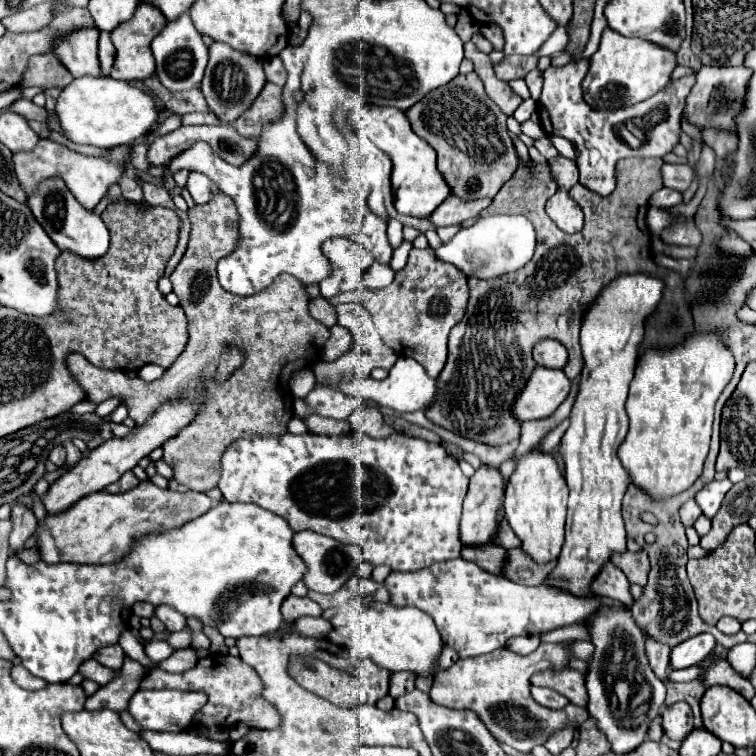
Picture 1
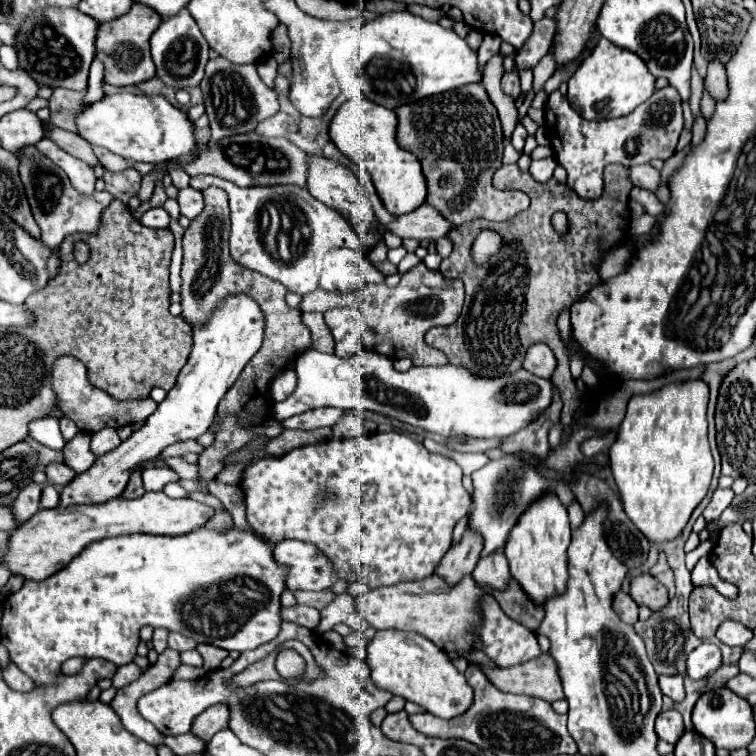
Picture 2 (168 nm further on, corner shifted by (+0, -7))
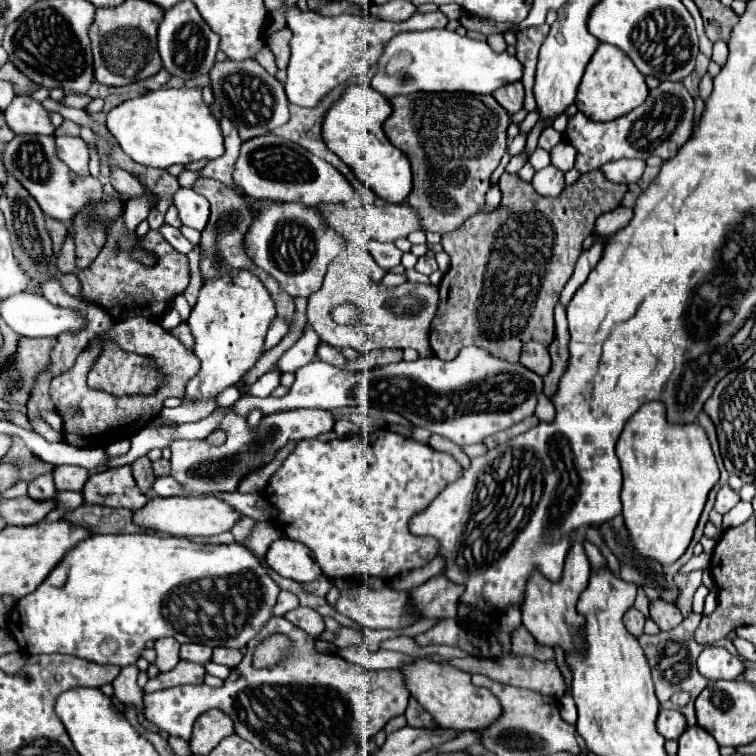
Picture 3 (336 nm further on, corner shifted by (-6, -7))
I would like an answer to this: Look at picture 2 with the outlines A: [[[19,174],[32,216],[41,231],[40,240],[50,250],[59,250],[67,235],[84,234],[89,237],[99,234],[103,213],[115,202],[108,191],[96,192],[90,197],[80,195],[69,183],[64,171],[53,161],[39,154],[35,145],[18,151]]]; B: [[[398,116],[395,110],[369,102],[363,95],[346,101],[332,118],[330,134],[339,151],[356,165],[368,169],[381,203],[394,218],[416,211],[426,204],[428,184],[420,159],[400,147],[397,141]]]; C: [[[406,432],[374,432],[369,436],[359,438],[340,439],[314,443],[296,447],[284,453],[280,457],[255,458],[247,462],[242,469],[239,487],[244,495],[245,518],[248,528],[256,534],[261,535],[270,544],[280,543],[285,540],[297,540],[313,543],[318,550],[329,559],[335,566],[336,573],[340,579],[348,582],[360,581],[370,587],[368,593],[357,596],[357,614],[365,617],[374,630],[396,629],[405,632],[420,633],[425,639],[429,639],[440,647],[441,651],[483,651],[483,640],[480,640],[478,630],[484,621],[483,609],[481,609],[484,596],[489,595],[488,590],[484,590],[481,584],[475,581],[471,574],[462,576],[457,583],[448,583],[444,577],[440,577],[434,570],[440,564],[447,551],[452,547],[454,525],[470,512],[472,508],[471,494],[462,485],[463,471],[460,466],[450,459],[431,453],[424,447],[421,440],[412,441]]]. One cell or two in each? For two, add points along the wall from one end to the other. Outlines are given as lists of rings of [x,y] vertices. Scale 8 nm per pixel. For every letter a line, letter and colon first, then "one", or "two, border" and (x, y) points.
A: one
B: one
C: two, border (434, 573), (420, 579), (396, 582), (370, 590)

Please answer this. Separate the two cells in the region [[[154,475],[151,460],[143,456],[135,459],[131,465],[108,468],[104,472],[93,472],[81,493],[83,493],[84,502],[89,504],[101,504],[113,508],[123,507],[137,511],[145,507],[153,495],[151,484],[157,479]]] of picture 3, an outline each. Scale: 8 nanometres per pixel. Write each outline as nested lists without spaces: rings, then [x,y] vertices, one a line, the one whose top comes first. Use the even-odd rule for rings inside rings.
[[[143,456],[139,459],[135,459],[130,467],[140,491],[145,495],[152,496],[151,484],[153,484],[157,478],[154,476],[155,474],[151,467],[151,460],[148,459],[148,457]]]
[[[130,465],[93,472],[81,493],[86,503],[129,508],[133,511],[145,507],[152,497],[140,491]]]

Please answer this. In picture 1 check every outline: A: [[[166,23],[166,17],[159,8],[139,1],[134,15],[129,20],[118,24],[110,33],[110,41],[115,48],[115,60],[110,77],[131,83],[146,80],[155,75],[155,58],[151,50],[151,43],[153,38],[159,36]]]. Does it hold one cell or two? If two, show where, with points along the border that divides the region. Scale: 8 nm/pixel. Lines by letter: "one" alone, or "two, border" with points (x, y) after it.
A: one

